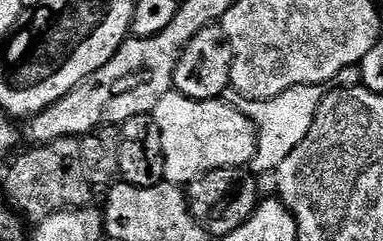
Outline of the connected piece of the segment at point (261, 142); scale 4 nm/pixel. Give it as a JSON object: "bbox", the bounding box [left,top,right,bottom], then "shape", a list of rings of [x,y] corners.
{"bbox":[237,86,327,171],"shape":[[[293,86],[288,92],[280,92],[275,98],[261,100],[242,100],[237,103],[238,110],[254,122],[258,136],[258,147],[255,150],[253,169],[277,171],[284,159],[308,136],[308,128],[312,128],[312,120],[316,120],[316,112],[324,100],[327,87],[321,86]]]}

